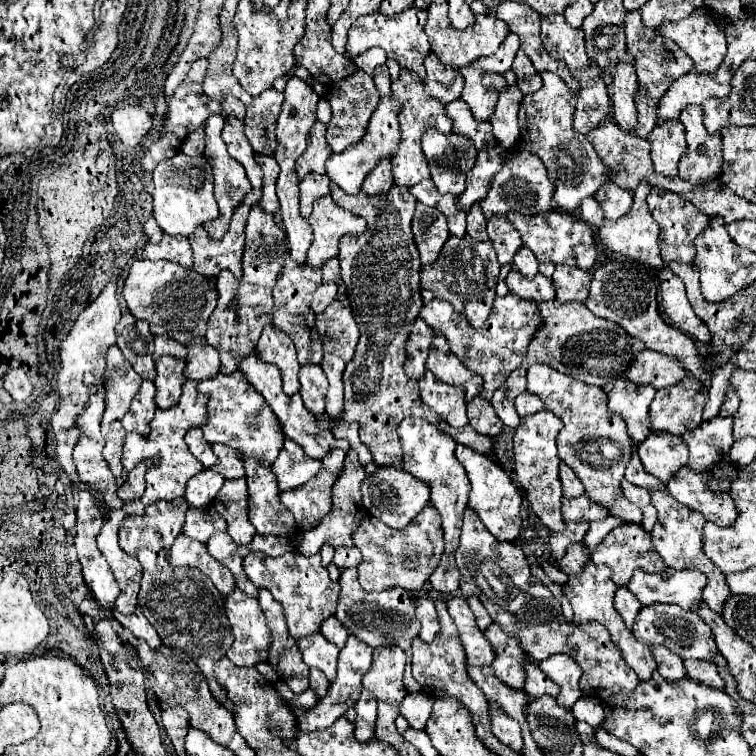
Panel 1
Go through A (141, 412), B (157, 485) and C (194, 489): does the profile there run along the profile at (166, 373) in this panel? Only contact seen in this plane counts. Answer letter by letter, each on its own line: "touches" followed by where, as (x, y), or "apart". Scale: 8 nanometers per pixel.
A: touches (154, 395)
B: touches (178, 398)
C: apart

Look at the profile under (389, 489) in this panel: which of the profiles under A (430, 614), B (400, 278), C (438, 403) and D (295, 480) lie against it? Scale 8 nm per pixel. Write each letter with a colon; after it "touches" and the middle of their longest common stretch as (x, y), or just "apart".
A: apart
B: touches (389, 465)
C: apart
D: apart

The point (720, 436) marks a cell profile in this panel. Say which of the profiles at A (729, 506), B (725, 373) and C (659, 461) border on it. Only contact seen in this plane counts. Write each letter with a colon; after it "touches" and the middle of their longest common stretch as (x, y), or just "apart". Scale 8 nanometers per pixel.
A: touches (698, 470)
B: touches (710, 419)
C: touches (687, 449)

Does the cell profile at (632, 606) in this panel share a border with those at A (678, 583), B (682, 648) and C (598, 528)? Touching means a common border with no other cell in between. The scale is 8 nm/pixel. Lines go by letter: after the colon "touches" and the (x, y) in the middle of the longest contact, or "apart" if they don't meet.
A: touches (635, 595)
B: touches (636, 617)
C: apart

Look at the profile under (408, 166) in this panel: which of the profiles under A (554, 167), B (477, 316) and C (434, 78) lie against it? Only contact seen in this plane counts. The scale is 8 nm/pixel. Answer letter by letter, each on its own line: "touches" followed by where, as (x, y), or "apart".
A: apart
B: apart
C: touches (432, 95)

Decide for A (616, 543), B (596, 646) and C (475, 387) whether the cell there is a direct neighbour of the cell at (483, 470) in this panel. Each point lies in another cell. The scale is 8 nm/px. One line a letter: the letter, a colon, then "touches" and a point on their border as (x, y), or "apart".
A: apart
B: touches (487, 529)
C: apart

